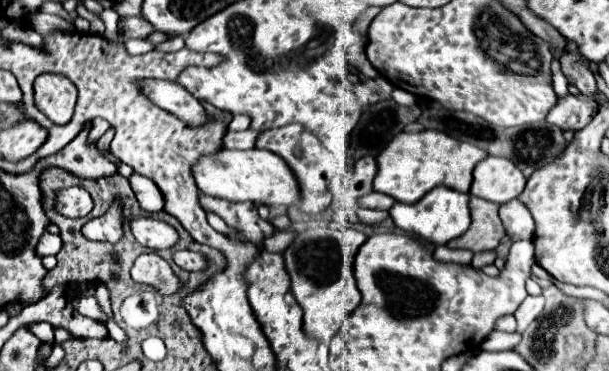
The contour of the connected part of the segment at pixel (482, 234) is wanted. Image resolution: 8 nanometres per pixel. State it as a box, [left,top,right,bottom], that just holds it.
[447,194,505,252]

